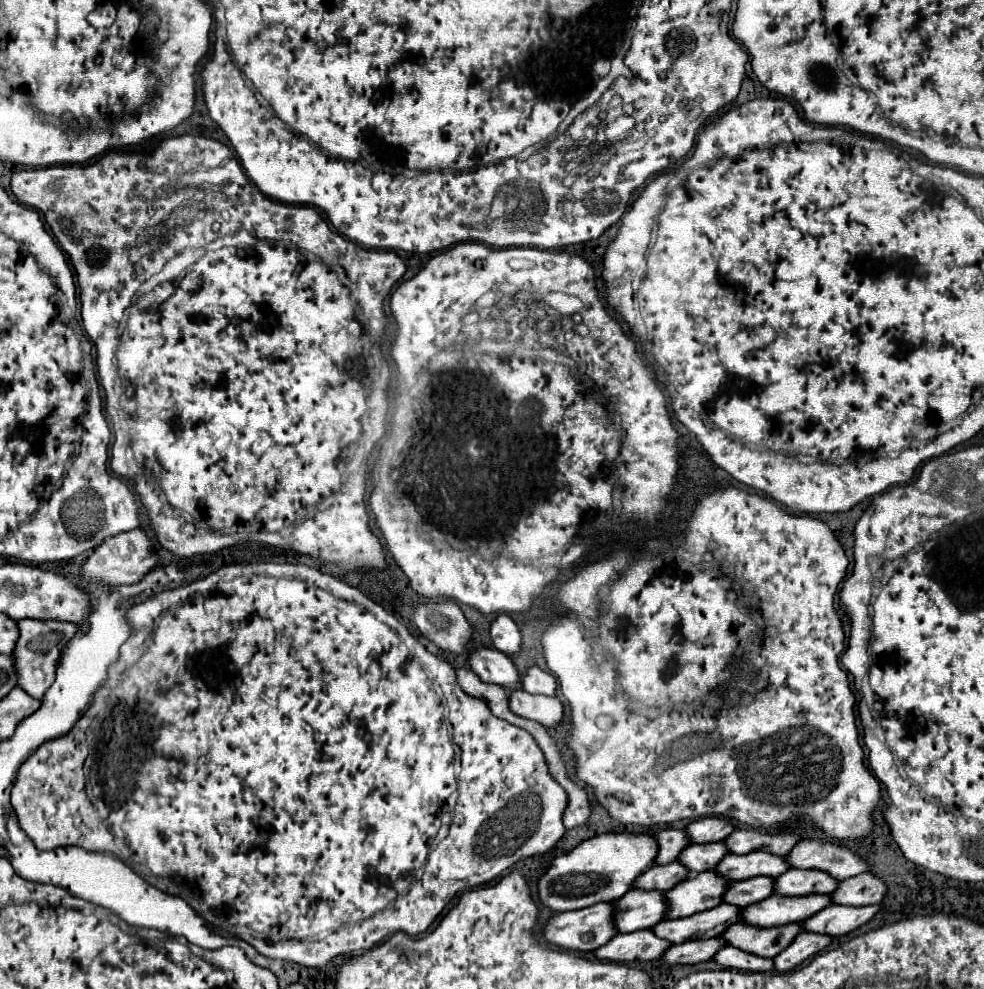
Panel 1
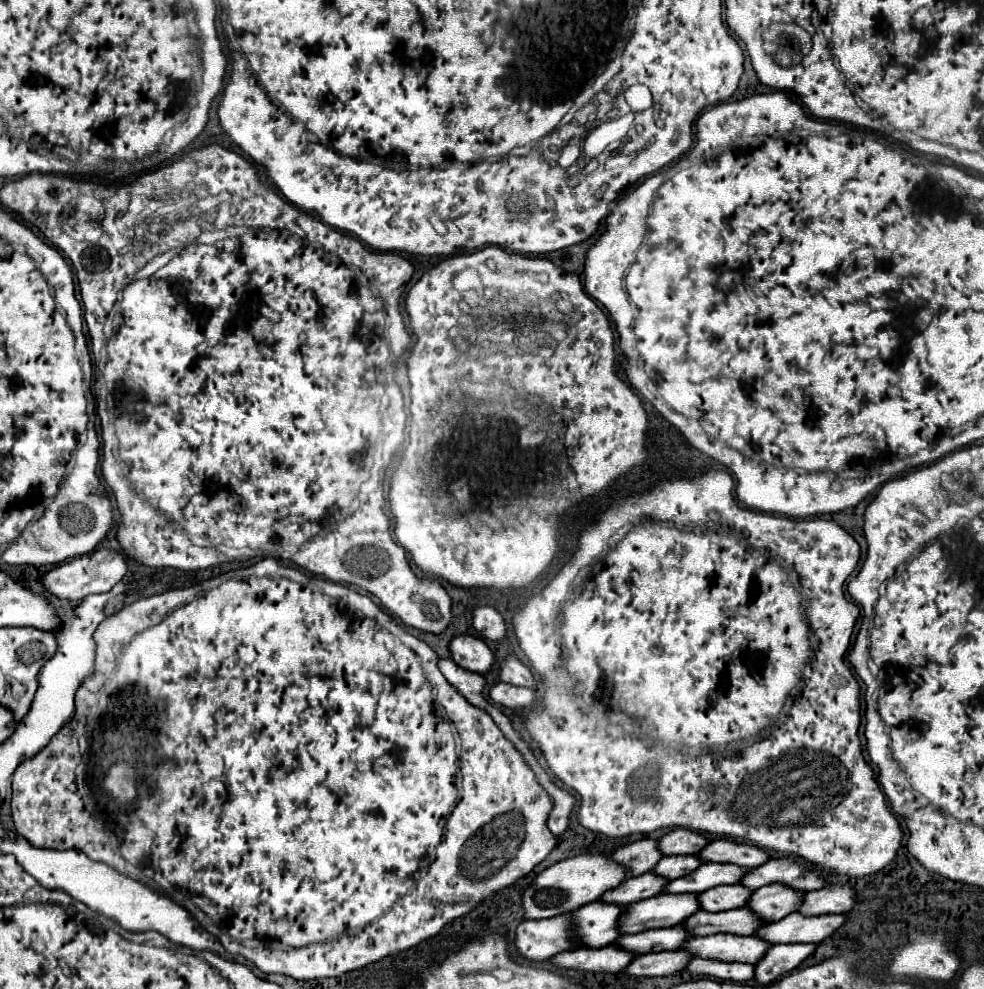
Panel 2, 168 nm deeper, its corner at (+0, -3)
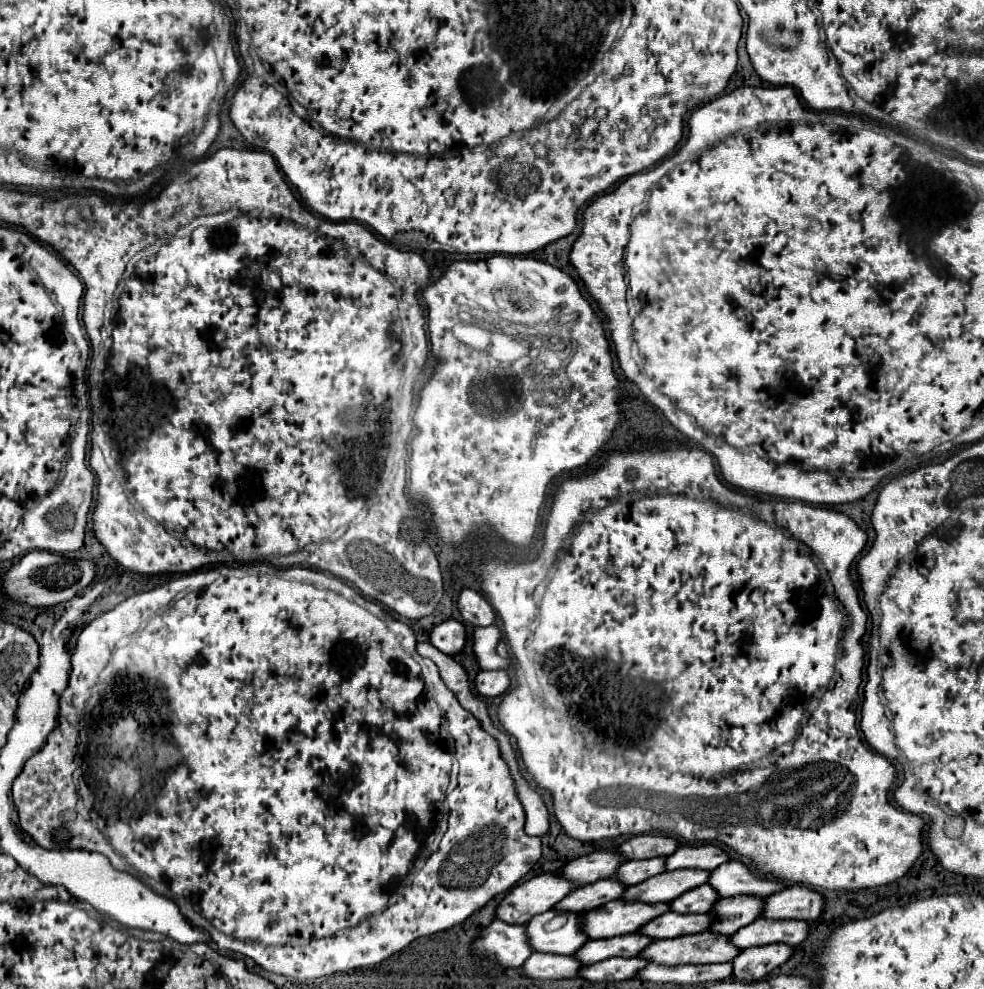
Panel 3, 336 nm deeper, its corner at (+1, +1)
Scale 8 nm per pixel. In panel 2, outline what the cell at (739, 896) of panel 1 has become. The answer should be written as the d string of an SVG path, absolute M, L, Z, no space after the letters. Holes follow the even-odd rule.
M740 884L732 886L716 886L706 892L698 894L698 904L706 912L724 912L724 910L734 910L742 908L744 902L748 902L748 894L752 890L744 890Z

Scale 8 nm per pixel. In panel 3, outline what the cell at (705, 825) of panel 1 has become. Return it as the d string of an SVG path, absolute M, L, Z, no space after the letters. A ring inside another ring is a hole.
M641 834L633 836L619 846L619 852L627 860L643 860L655 856L673 854L679 848L679 842L671 836L657 836L657 834Z

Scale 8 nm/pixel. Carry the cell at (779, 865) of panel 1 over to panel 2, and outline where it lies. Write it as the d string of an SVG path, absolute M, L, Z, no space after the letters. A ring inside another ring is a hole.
M700 864L694 872L688 876L670 880L664 886L664 894L700 894L700 890L708 890L712 886L720 884L736 884L736 878L740 878L744 870L732 864Z

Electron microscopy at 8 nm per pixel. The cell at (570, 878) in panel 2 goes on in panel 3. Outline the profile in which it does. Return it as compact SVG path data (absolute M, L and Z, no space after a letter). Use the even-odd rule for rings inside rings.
M559 872L537 874L517 884L503 898L497 908L497 918L509 924L527 924L533 916L551 910L575 888Z

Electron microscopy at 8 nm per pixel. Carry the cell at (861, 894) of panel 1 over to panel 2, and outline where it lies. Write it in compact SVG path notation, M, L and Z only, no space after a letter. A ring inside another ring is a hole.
M824 886L820 890L806 892L798 908L804 916L822 914L846 914L854 906L854 890L848 886Z

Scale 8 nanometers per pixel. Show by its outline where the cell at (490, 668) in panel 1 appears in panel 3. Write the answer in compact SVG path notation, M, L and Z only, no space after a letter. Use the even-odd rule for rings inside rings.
M453 618L447 622L441 622L431 630L431 644L449 656L463 652L465 642L467 642L465 626Z

